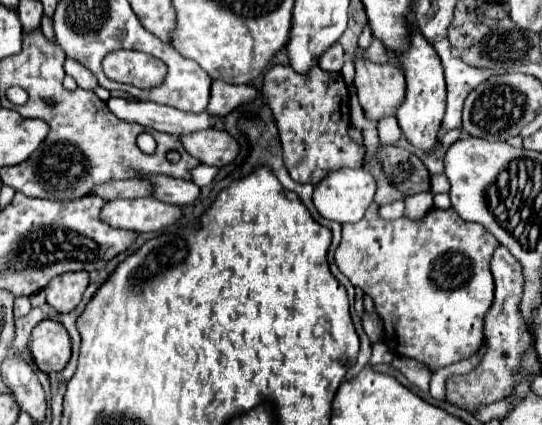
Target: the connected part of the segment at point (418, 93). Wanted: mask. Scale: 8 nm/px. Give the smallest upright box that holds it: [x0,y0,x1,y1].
[395,29,445,151]

